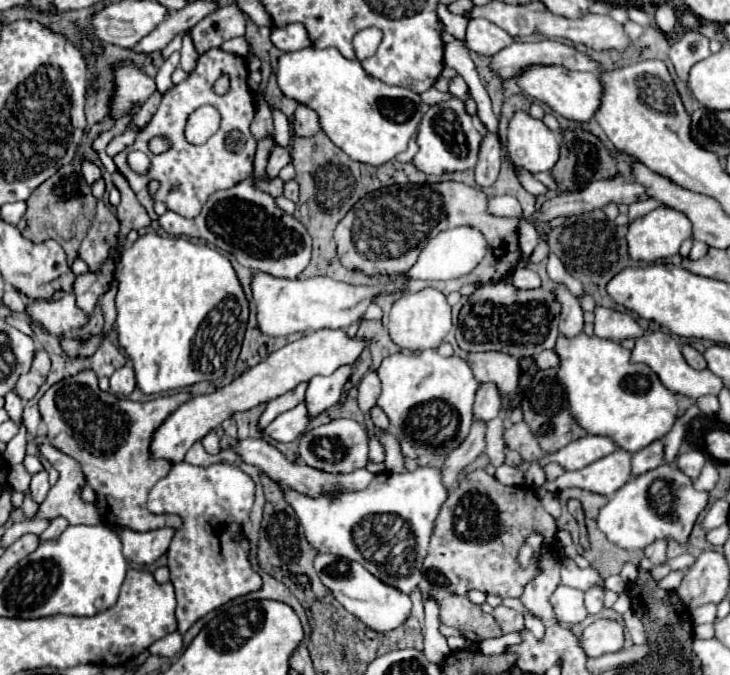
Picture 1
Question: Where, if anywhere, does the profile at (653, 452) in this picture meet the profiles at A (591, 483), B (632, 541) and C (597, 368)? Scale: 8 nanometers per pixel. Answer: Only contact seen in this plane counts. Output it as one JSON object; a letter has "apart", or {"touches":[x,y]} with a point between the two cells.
{"A":{"touches":[631,465]},"B":{"touches":[649,470]},"C":{"touches":[647,445]}}

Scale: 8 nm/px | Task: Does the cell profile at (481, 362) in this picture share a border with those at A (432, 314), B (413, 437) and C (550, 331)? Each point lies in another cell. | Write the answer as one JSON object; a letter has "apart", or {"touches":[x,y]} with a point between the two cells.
{"A":"apart","B":{"touches":[471,370]},"C":{"touches":[496,350]}}

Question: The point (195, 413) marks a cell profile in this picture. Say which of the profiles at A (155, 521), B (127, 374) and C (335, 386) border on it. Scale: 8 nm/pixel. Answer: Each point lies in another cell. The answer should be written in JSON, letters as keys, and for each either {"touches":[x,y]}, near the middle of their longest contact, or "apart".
{"A":{"touches":[157,428]},"B":"apart","C":{"touches":[332,372]}}

